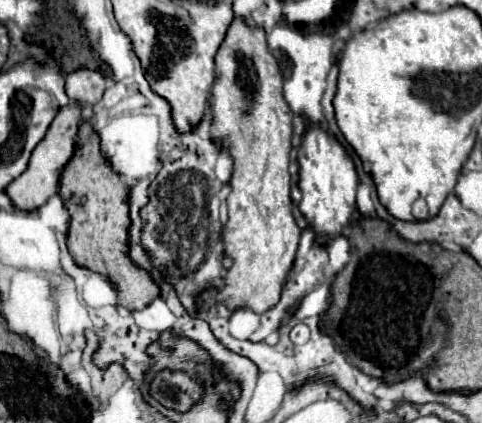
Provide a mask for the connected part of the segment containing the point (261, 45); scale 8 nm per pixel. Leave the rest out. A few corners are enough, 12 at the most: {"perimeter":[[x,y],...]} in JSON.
{"perimeter":[[233,19],[209,137],[229,151],[231,267],[199,309],[265,313],[301,229],[293,113],[265,31]]}

